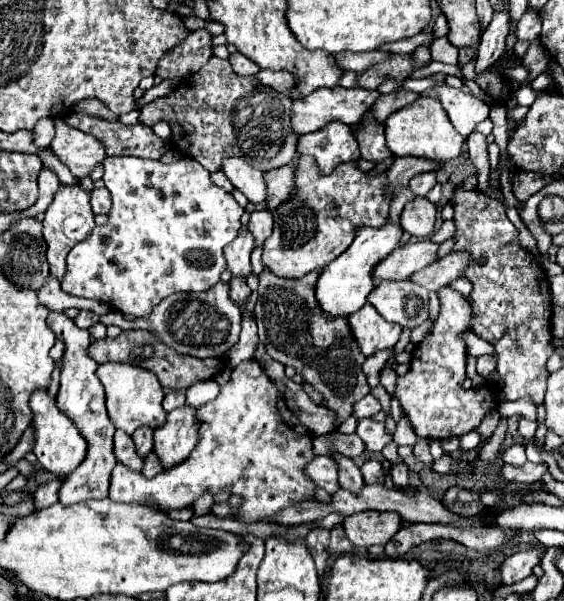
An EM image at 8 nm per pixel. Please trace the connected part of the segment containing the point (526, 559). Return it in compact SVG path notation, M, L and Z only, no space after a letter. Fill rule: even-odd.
M536 549L514 553L500 567L502 569L502 583L512 585L512 583L522 581L524 577L528 577L532 573L532 567L538 563L540 563L540 551L536 551Z

